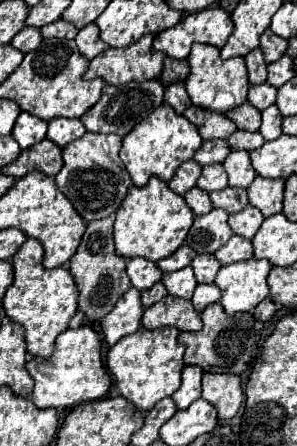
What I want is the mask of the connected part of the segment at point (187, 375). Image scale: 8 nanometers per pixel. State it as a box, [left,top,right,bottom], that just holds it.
[171,366,201,410]

